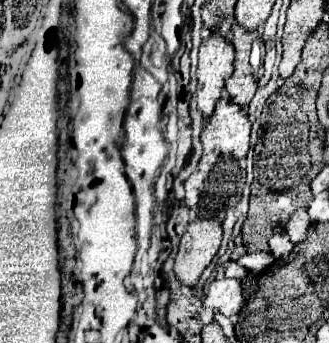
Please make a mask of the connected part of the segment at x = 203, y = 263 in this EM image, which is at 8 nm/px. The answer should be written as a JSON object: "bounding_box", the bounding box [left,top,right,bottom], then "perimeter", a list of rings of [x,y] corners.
{"bounding_box":[175,220,221,286],"perimeter":[[[193,220],[181,238],[175,276],[183,286],[195,286],[221,246],[221,226],[215,220]]]}

